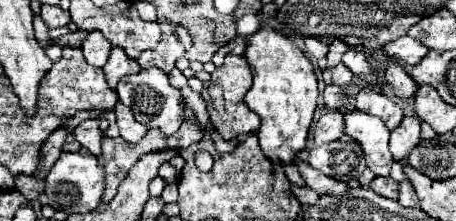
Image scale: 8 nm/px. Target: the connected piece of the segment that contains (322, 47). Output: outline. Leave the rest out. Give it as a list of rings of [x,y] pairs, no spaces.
[[[315,37],[304,38],[304,43],[306,50],[317,59],[325,57],[328,53],[328,46]]]

